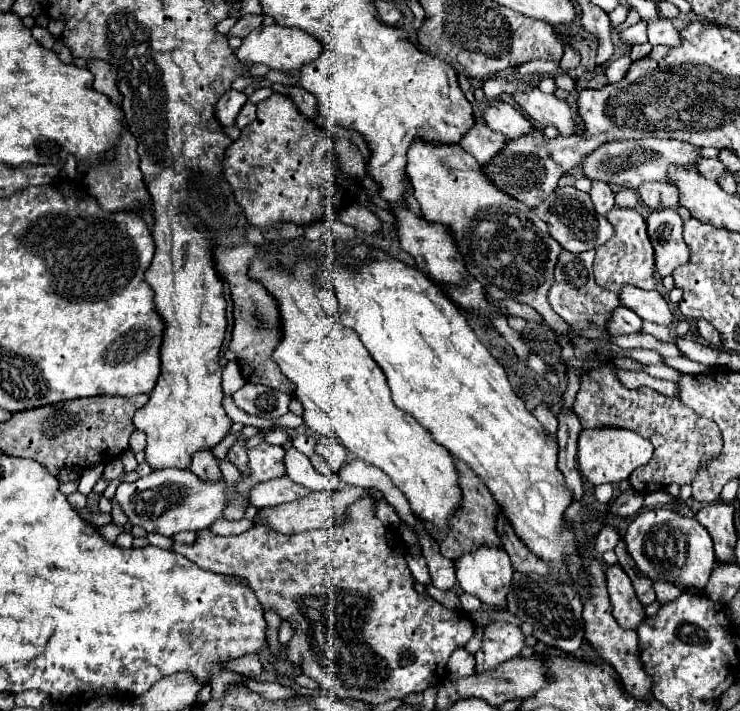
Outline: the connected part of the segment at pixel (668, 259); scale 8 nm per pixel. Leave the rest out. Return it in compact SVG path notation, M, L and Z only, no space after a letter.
M673 208L649 214L647 234L655 250L655 270L661 278L689 260L689 248L683 242L683 220Z

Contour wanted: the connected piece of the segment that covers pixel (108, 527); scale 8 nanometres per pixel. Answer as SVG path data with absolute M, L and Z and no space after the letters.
M109 522L109 524L105 524L105 526L99 528L99 534L101 534L101 538L107 540L109 544L115 544L115 538L121 534L121 530L123 530L123 528L119 528L119 526L115 526L113 522Z

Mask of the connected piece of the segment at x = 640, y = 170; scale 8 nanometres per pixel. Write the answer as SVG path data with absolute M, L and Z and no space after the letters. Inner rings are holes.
M643 138L643 140L609 140L593 150L581 164L581 172L589 180L601 180L607 184L617 184L635 190L643 182L669 182L665 180L665 168L669 164L677 164L683 168L693 168L699 160L697 146L691 146L681 140L659 140L659 138Z

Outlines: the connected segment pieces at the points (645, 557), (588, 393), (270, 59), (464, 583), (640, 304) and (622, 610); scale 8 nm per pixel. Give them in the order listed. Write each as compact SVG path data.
M669 508L639 512L625 532L625 544L637 568L651 580L669 580L679 586L703 588L717 564L709 532L695 518L679 516Z
M609 362L583 376L577 392L573 412L577 414L581 428L625 428L647 438L655 452L647 466L637 468L629 476L629 484L639 494L651 494L663 490L675 482L679 486L691 484L697 468L703 460L717 456L721 450L721 434L713 420L695 414L691 408L681 406L677 398L667 398L651 388L627 390L615 376L615 366Z
M279 24L259 26L249 36L243 38L241 46L235 52L235 56L245 64L265 64L273 70L289 70L289 72L299 70L303 64L317 60L319 54L321 54L321 44L311 34L299 28L287 28Z
M485 544L483 548L467 552L455 560L455 572L463 592L477 596L487 606L501 606L501 608L505 606L505 596L509 592L511 578L513 578L513 564L503 548Z
M625 284L619 292L619 300L625 308L633 310L641 320L669 326L673 322L667 300L657 290L641 290L631 284Z
M613 564L605 570L605 580L607 580L613 618L621 628L635 630L637 624L641 624L641 620L645 618L645 612L637 596L633 596L633 586L629 576L621 570L619 564Z

